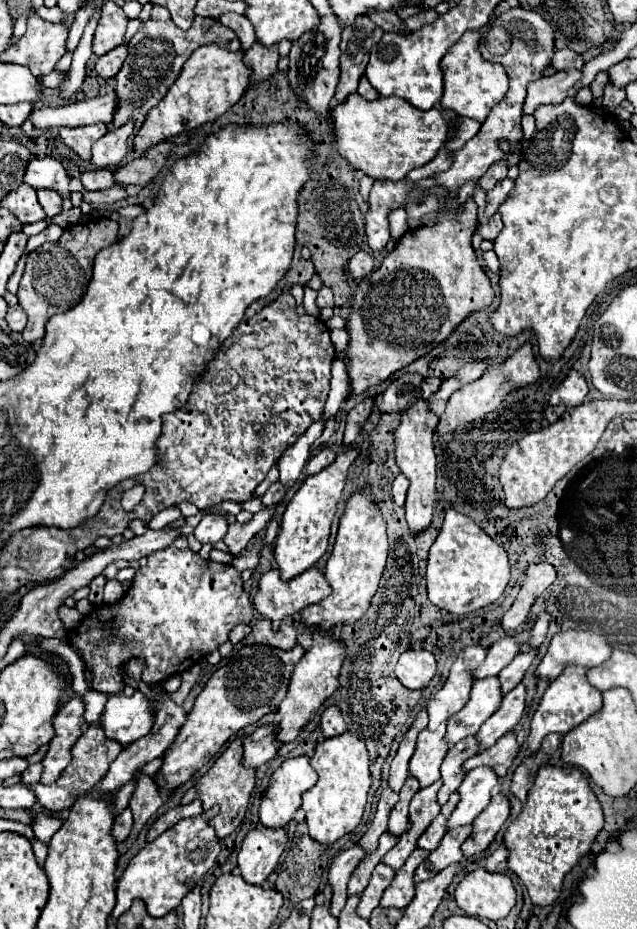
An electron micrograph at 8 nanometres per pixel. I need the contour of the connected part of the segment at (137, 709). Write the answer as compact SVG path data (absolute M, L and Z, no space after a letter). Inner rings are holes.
M135 690L133 696L109 696L101 714L101 728L107 734L107 738L127 746L133 740L149 734L151 726L153 718L149 712L147 698L141 694L141 690Z

